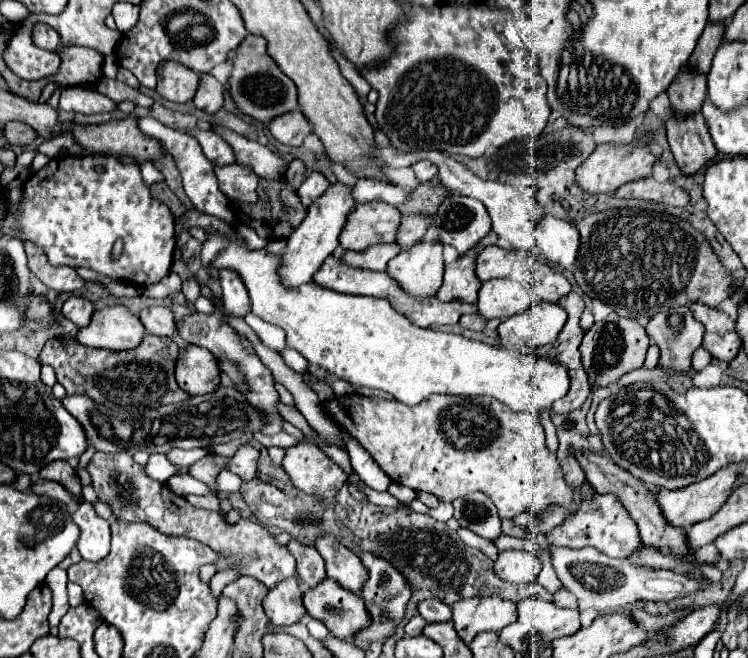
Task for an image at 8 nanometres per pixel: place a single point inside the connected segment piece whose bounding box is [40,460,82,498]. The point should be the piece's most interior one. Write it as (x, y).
(60, 471)

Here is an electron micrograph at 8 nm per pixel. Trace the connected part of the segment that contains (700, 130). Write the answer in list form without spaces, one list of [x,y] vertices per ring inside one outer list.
[[[700,112],[690,118],[678,118],[672,114],[664,126],[672,154],[684,174],[698,172],[708,160],[716,156],[714,142]]]

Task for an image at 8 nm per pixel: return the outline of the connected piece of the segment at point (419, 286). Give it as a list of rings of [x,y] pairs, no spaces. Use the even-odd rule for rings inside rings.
[[[420,240],[392,258],[386,272],[412,296],[436,296],[444,274],[442,242]]]

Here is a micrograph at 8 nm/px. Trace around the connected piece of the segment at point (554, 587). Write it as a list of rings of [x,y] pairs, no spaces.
[[[542,552],[540,560],[542,560],[542,572],[538,574],[538,584],[542,584],[550,594],[556,594],[558,590],[562,590],[562,582],[558,580],[558,576],[550,564],[550,554]]]

